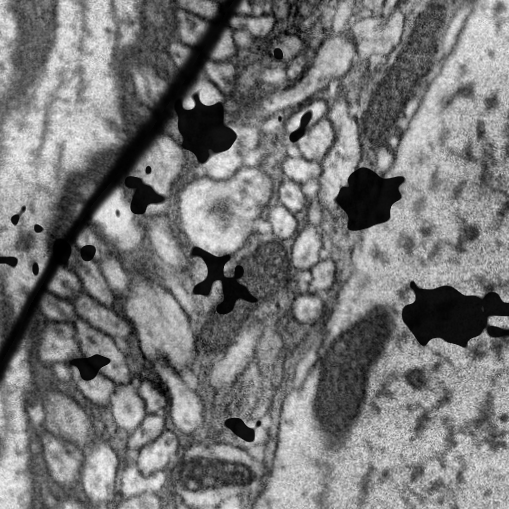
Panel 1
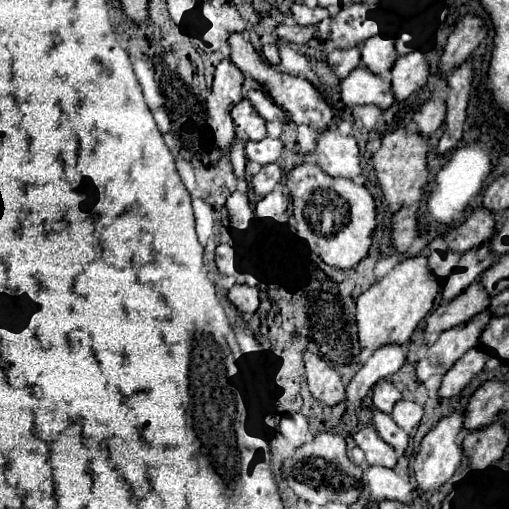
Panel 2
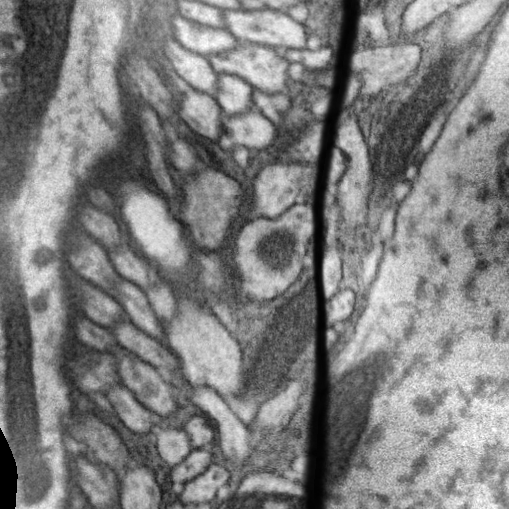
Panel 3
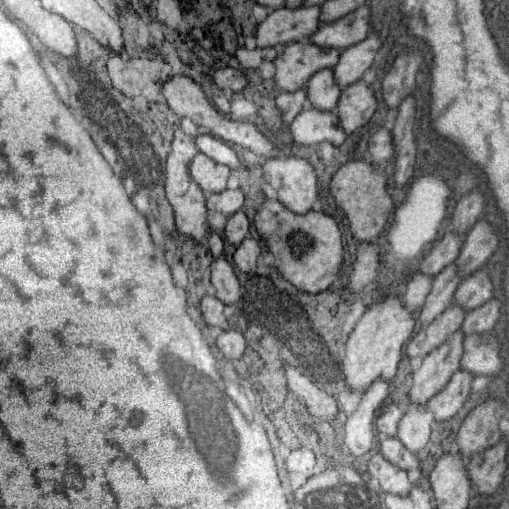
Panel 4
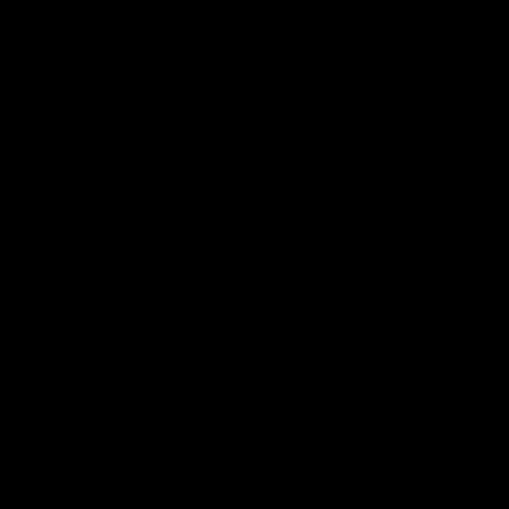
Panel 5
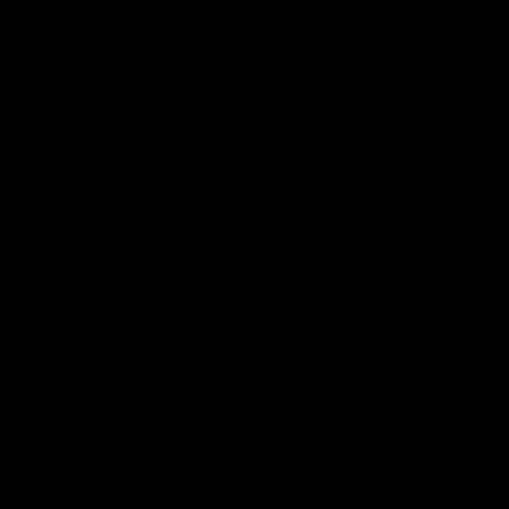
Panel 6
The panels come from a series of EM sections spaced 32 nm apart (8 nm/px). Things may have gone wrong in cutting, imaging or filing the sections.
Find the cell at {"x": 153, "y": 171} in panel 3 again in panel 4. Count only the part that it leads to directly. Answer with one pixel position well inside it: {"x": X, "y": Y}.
{"x": 403, "y": 131}

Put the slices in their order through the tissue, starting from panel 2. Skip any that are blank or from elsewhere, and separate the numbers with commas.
2, 3, 4, 1

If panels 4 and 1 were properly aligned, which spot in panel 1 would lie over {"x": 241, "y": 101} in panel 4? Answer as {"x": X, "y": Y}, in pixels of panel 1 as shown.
{"x": 273, "y": 68}

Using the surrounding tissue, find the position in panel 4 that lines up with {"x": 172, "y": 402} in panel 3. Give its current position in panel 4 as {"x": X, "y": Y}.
{"x": 414, "y": 388}

